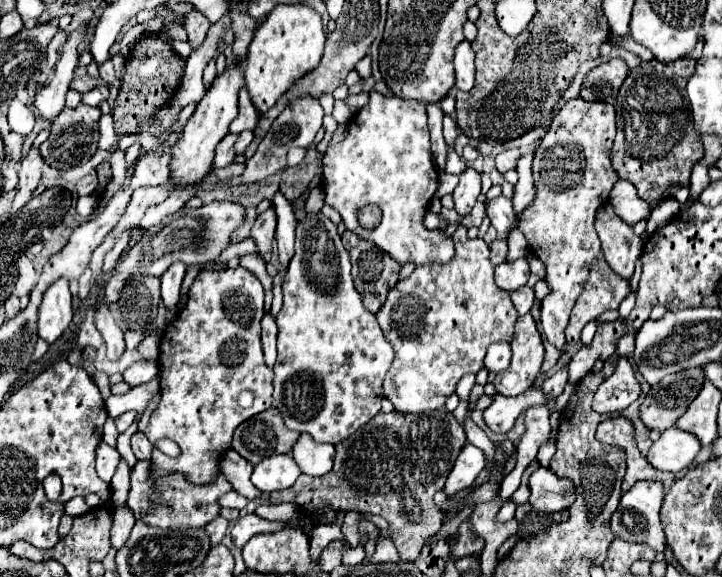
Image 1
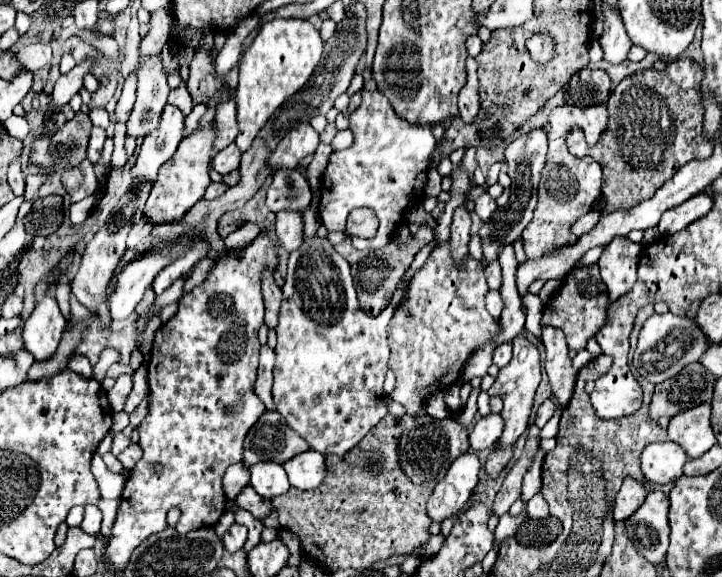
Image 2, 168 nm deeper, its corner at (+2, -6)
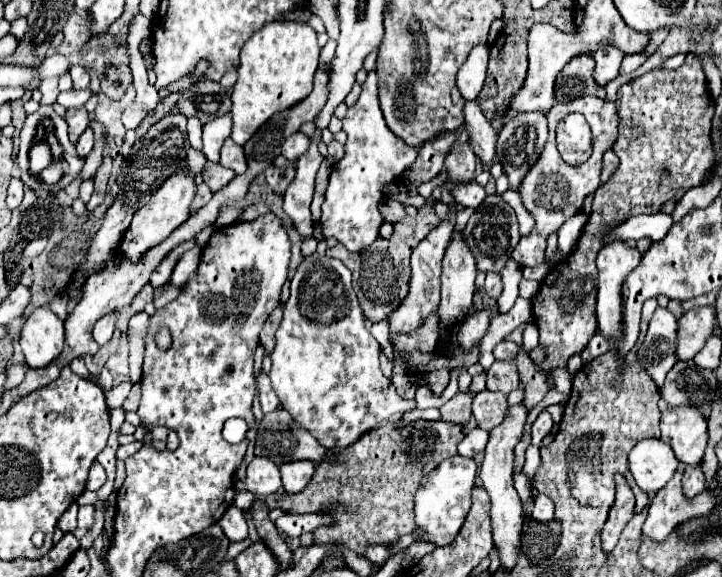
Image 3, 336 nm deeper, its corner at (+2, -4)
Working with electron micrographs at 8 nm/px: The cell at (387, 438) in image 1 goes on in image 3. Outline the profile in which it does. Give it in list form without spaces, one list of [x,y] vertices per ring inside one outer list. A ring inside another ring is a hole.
[[[397,421],[387,423],[375,431],[365,433],[357,443],[341,451],[329,463],[317,465],[317,471],[303,493],[285,493],[279,507],[289,513],[327,513],[333,515],[337,525],[319,527],[315,531],[315,543],[335,543],[349,547],[363,555],[369,545],[389,547],[401,535],[413,531],[413,495],[425,473],[433,471],[443,459],[457,455],[457,443],[465,437],[463,427],[447,421],[417,421],[405,429],[397,429]]]

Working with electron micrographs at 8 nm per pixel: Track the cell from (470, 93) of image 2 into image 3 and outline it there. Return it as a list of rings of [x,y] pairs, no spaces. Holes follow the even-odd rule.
[[[477,101],[465,103],[465,125],[469,131],[469,141],[473,143],[473,151],[483,165],[489,165],[495,157],[495,141],[497,127],[485,119]]]

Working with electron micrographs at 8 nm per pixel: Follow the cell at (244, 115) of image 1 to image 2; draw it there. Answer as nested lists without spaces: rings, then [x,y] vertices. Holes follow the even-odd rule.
[[[229,99],[225,103],[221,103],[217,107],[217,115],[213,119],[213,123],[217,125],[219,129],[219,135],[217,135],[217,141],[213,143],[217,151],[225,149],[227,145],[231,145],[239,133],[239,125],[237,125],[237,105],[235,105],[235,99]]]

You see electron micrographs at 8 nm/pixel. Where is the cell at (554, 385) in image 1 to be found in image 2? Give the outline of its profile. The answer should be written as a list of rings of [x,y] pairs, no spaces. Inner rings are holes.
[[[549,397],[549,399],[545,399],[541,403],[541,407],[539,407],[537,415],[535,415],[535,425],[537,427],[543,427],[553,417],[553,413],[555,413],[555,401]]]

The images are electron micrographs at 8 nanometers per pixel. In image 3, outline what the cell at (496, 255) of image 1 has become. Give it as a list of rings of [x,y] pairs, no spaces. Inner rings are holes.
[[[489,273],[485,279],[485,293],[493,299],[501,295],[501,275],[499,273]]]

